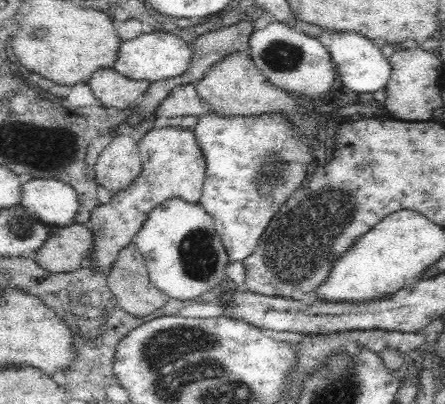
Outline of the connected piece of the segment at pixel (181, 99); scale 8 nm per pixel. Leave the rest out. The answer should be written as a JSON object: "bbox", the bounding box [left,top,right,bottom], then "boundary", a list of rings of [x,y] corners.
{"bbox":[155,84,211,118],"boundary":[[[194,84],[174,87],[168,97],[155,109],[156,118],[201,117],[211,112],[210,106],[195,91]]]}

